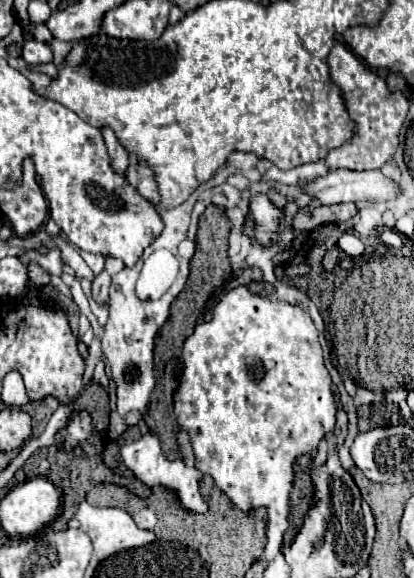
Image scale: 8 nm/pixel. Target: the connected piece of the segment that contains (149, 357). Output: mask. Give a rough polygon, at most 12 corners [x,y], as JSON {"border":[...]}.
{"border":[[189,262],[159,300],[139,300],[135,266],[113,276],[103,354],[117,410],[155,396],[155,334],[183,290]]}

